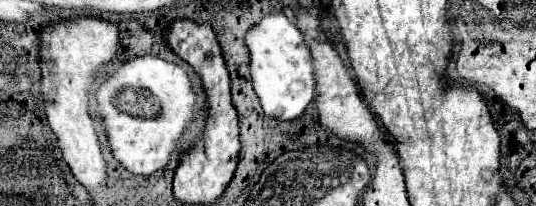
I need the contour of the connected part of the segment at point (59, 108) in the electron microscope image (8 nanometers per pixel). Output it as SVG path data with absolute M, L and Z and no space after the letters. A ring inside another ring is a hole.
M75 17L49 23L39 33L41 99L51 131L55 133L63 159L85 189L99 187L107 177L99 139L89 117L89 89L95 85L95 69L109 63L117 53L117 25L99 17Z

